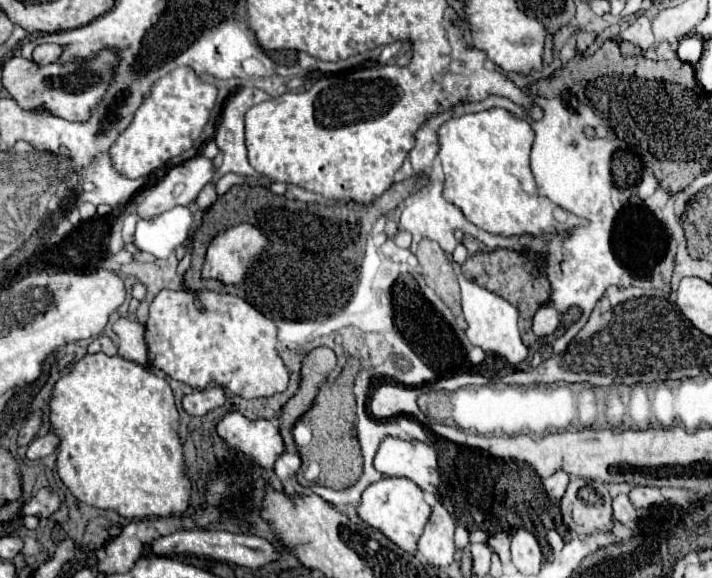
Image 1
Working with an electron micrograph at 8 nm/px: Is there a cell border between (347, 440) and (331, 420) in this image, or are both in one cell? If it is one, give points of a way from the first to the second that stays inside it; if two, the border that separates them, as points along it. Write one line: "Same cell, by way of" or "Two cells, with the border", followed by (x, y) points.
Same cell, by way of (341, 429)

